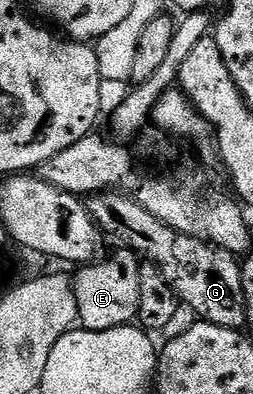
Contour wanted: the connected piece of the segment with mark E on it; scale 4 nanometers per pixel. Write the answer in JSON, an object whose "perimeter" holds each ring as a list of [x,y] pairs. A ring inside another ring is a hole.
{"perimeter":[[[121,251],[107,261],[95,260],[87,264],[73,278],[74,294],[78,304],[78,321],[81,328],[92,333],[118,329],[121,325],[131,324],[138,316],[140,307],[139,258],[133,252]]]}

